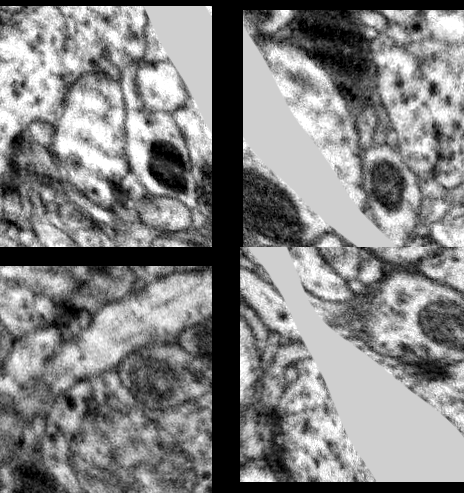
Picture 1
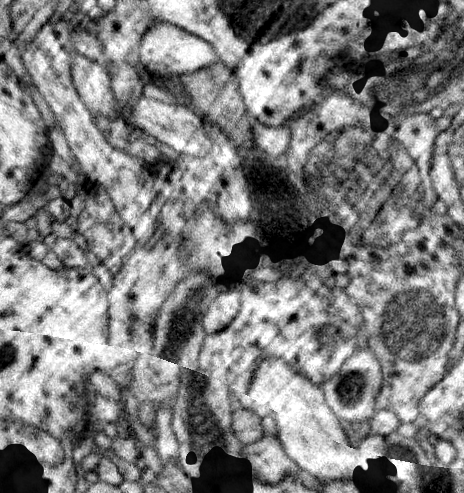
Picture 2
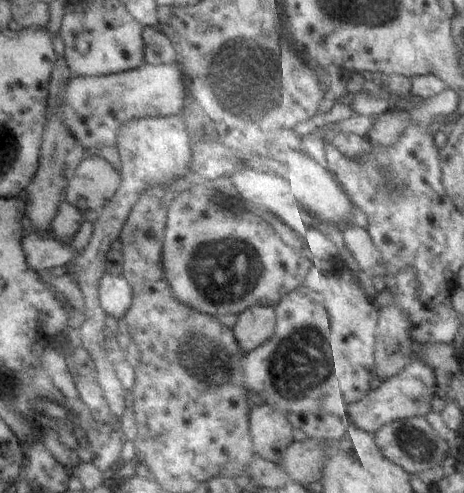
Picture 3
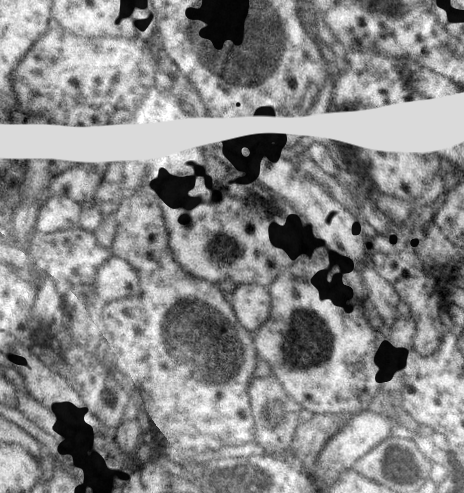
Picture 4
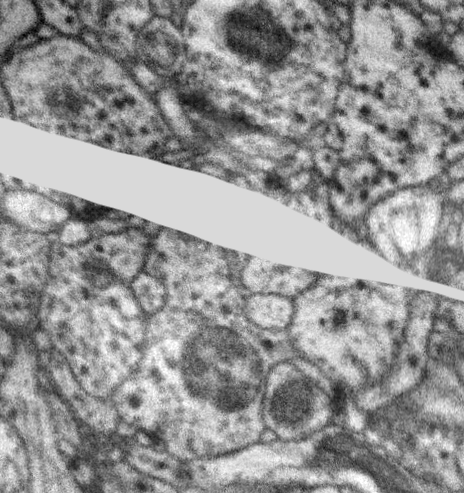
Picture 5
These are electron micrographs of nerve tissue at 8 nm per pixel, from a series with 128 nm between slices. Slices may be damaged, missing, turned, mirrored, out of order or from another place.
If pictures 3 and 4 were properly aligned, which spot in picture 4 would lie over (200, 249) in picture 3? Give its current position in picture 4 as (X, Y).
(189, 234)

